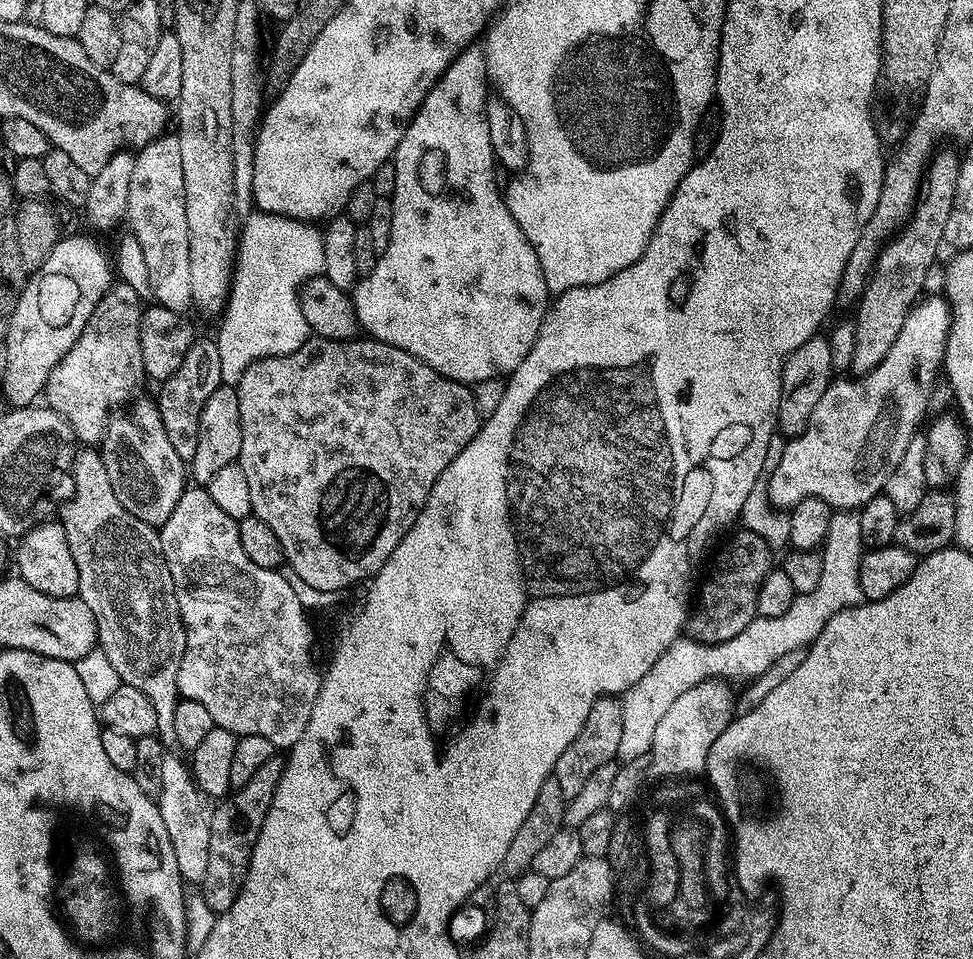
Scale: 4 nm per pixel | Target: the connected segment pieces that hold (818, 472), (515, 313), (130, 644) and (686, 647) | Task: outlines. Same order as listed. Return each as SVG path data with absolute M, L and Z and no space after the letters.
M943 295L921 299L906 322L902 322L898 342L890 346L890 354L886 354L876 368L857 375L860 376L857 380L833 379L818 406L814 406L808 429L787 441L778 466L767 473L768 501L774 509L790 510L802 502L802 498L817 496L834 510L858 510L870 502L870 498L883 493L890 474L894 474L894 466L902 462L902 454L906 454L906 446L910 446L910 438L921 431L929 415L928 391L935 386L936 375L941 375L952 324L953 312Z
M469 46L456 55L451 66L440 75L436 85L428 91L416 115L408 121L408 129L406 134L402 134L394 157L396 177L390 197L392 202L390 242L386 250L377 255L374 270L370 270L370 274L361 276L356 287L350 292L360 327L371 339L381 340L390 346L398 346L398 350L414 354L414 358L426 362L426 366L438 370L438 374L469 386L475 386L483 380L507 377L524 361L526 354L530 354L534 342L540 337L540 327L544 315L548 313L550 303L550 293L546 286L546 278L542 278L542 266L538 262L538 254L534 246L530 246L526 234L522 234L522 226L514 222L514 214L510 214L506 206L501 185L496 185L498 165L494 150L490 146L490 129L486 127L486 102L489 95L490 81L484 49L480 46Z
M79 451L72 473L74 494L64 504L62 523L66 530L66 542L70 542L70 554L74 554L74 566L78 566L78 598L86 602L86 606L90 606L90 614L94 614L99 651L110 658L117 681L134 686L134 690L142 690L142 694L150 698L150 706L154 706L156 715L155 735L165 746L175 745L178 737L174 710L176 701L181 699L178 670L186 654L188 631L184 629L184 620L180 617L174 578L170 578L170 566L166 566L166 558L162 554L159 531L153 525L134 518L134 514L118 502L118 494L114 494L114 486L110 486L110 474L106 474L104 457L99 451Z
M757 615L750 626L746 626L742 634L730 638L730 642L703 644L687 638L676 640L668 647L666 654L662 654L662 658L658 658L658 662L654 662L654 666L650 666L650 670L646 670L646 674L642 674L638 682L634 682L634 686L622 693L619 759L626 761L649 755L658 722L665 717L666 710L673 705L674 700L686 693L686 690L713 678L723 678L728 682L753 680L756 676L766 674L766 670L770 670L770 666L774 666L774 662L778 662L782 654L790 654L790 650L795 648L804 648L800 640L805 640L808 645L812 643L812 632L800 632L800 628L796 628L796 636L788 640L788 624L792 624L792 620Z

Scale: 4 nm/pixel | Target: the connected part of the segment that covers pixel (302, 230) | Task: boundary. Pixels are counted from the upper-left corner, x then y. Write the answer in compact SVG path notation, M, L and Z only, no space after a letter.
M283 217L280 232L284 235L284 249L280 244L268 241L268 224L260 220L256 224L256 245L253 248L239 247L234 262L234 275L231 277L230 291L226 296L222 313L224 318L220 322L220 329L214 333L218 346L218 359L222 361L222 381L233 386L239 384L242 374L256 360L271 356L285 356L298 346L302 346L310 339L310 329L306 318L302 318L300 292L308 280L321 275L326 262L324 249L324 233L315 223L305 220L291 220Z

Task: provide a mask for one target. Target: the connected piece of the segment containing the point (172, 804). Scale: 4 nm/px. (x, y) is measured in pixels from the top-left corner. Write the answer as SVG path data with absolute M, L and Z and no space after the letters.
M172 754L165 755L162 762L162 790L158 797L162 823L166 825L166 834L170 834L170 846L174 846L174 859L178 861L178 874L184 879L185 885L203 885L206 878L206 868L210 863L210 812L206 807L205 795L200 791L195 777L187 763L184 764Z

